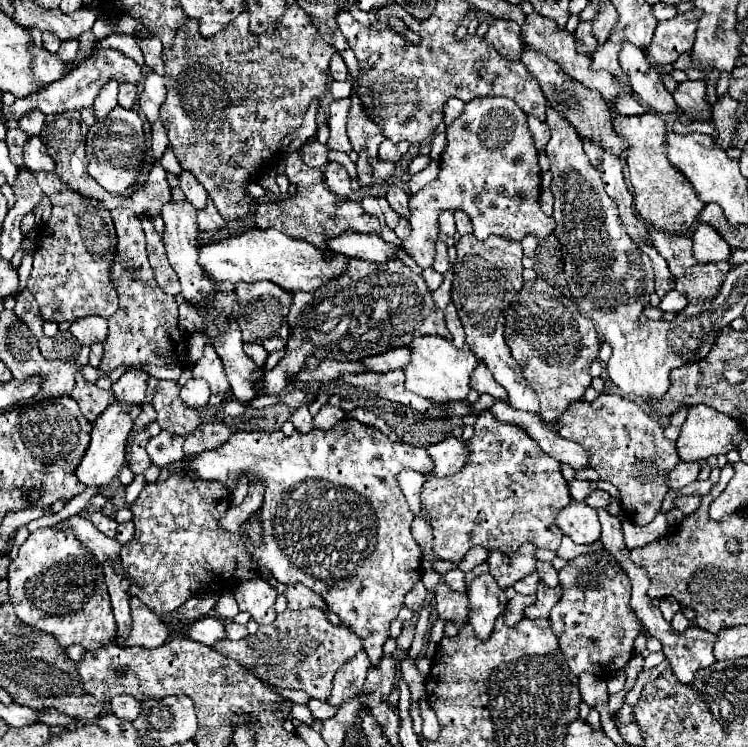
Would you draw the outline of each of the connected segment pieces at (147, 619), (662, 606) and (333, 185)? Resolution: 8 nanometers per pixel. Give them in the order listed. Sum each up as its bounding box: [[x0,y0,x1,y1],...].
[[123,596,171,648],[659,598,681,622],[325,162,352,198]]

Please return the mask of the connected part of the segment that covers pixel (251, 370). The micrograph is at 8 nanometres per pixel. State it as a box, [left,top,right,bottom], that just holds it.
[215,322,263,404]

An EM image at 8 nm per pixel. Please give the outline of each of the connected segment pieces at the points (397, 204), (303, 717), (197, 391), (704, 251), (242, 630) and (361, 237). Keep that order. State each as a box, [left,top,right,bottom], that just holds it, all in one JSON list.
[[387,186,409,218],[289,704,313,724],[181,378,209,408],[693,224,731,262],[225,622,249,640],[327,232,397,262]]

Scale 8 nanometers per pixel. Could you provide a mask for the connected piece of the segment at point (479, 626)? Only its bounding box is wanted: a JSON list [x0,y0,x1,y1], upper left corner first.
[469,572,507,640]

